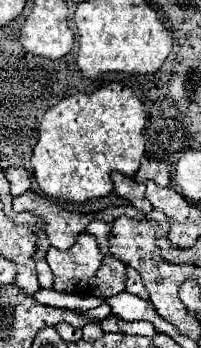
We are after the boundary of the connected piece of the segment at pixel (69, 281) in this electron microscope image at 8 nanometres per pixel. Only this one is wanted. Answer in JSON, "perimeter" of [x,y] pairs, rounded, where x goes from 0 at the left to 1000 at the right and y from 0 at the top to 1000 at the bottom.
{"perimeter":[[[403,667],[343,718],[303,724],[254,713],[234,753],[274,787],[264,833],[333,845],[423,845],[443,799],[512,759],[512,730],[483,707],[483,690],[443,667]]]}

